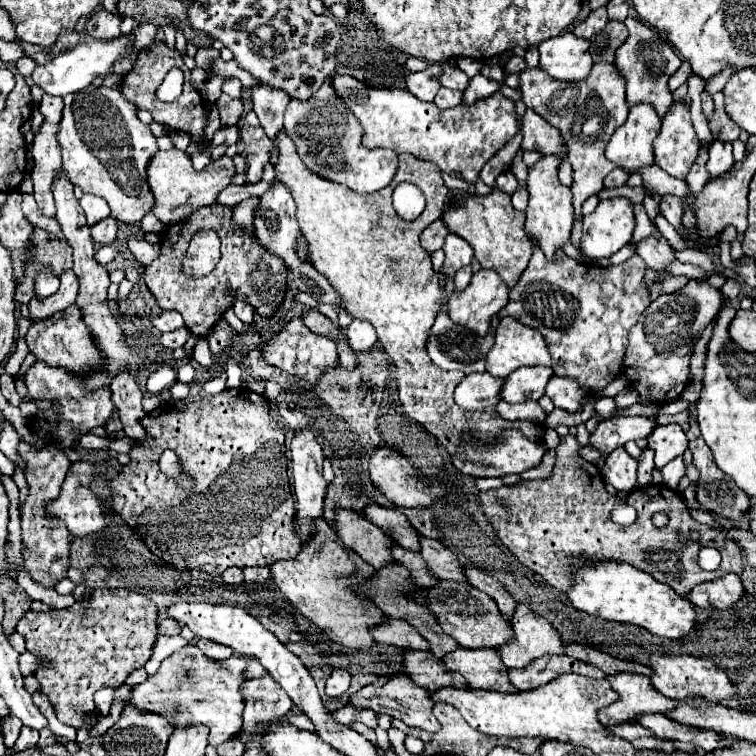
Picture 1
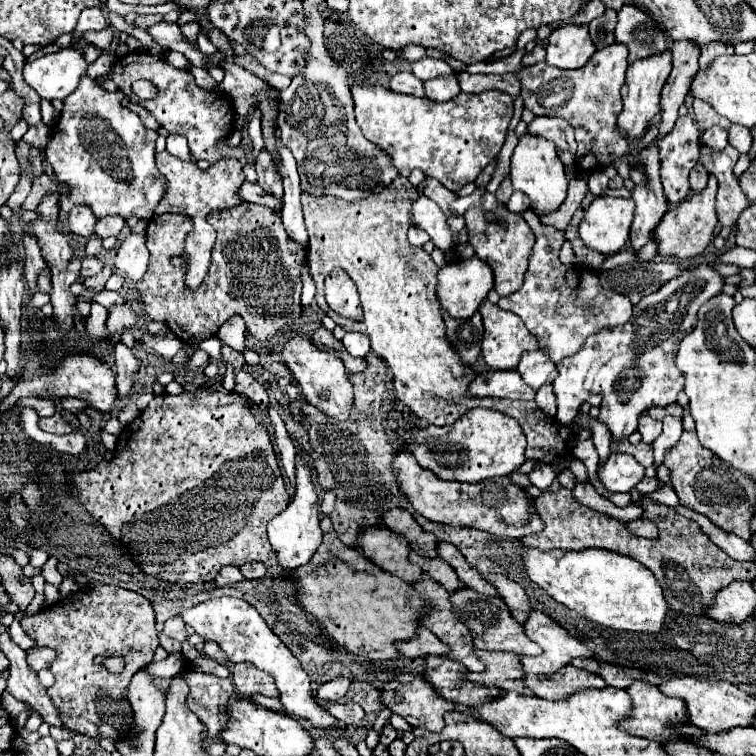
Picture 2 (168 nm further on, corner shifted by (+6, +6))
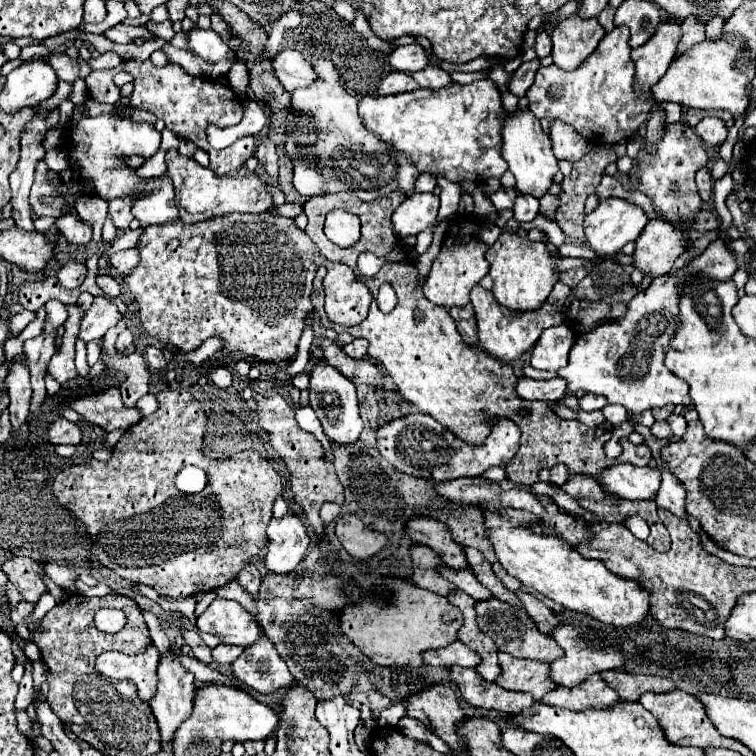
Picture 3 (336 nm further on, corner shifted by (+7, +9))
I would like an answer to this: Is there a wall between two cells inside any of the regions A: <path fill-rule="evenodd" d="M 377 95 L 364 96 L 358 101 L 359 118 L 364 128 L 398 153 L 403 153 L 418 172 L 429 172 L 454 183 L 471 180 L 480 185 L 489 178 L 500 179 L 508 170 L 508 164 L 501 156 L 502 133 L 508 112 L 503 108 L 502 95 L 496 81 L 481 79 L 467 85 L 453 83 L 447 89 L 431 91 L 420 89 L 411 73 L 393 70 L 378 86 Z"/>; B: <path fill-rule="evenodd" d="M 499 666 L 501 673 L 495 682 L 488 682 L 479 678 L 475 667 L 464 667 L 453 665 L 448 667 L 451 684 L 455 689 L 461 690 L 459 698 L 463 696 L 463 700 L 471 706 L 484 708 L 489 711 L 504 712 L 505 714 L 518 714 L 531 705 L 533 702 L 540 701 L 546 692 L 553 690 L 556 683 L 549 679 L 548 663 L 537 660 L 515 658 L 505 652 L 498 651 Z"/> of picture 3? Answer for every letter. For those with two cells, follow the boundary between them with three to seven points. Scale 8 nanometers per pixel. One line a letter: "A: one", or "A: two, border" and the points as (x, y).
A: two, border (419, 89), (393, 95), (378, 95)
B: two, border (495, 681), (506, 689), (527, 692), (535, 701)

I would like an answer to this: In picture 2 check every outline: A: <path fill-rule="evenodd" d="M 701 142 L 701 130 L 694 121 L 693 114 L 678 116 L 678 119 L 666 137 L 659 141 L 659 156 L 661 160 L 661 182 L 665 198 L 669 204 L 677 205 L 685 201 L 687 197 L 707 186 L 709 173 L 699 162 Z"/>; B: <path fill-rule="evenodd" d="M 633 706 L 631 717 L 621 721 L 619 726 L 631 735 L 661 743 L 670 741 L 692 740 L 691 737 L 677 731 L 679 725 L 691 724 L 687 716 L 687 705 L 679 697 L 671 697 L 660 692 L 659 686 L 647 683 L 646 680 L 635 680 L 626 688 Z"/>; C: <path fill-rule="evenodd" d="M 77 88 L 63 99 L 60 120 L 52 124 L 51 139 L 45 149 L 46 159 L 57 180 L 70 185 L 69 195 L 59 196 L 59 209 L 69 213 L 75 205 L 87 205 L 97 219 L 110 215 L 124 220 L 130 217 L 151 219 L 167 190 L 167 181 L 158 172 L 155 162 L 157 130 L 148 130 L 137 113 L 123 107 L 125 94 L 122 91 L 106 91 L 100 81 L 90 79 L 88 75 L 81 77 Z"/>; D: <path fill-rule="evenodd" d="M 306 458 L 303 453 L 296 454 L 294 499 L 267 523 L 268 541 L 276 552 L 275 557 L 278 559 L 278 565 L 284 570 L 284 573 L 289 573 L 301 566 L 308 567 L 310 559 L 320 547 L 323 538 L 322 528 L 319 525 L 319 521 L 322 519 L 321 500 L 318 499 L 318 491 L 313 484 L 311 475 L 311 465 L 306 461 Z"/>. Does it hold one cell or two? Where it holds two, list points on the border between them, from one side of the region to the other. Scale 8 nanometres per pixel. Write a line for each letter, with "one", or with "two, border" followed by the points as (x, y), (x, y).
A: two, border (699, 162), (689, 171), (688, 175), (692, 192)
B: one
C: one
D: one

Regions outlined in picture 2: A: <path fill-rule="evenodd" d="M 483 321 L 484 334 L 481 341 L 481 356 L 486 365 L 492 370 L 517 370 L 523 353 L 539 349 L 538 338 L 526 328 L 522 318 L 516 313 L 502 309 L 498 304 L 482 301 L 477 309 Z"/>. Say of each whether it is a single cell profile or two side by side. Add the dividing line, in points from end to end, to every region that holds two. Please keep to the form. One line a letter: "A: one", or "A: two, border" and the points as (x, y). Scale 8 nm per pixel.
A: one

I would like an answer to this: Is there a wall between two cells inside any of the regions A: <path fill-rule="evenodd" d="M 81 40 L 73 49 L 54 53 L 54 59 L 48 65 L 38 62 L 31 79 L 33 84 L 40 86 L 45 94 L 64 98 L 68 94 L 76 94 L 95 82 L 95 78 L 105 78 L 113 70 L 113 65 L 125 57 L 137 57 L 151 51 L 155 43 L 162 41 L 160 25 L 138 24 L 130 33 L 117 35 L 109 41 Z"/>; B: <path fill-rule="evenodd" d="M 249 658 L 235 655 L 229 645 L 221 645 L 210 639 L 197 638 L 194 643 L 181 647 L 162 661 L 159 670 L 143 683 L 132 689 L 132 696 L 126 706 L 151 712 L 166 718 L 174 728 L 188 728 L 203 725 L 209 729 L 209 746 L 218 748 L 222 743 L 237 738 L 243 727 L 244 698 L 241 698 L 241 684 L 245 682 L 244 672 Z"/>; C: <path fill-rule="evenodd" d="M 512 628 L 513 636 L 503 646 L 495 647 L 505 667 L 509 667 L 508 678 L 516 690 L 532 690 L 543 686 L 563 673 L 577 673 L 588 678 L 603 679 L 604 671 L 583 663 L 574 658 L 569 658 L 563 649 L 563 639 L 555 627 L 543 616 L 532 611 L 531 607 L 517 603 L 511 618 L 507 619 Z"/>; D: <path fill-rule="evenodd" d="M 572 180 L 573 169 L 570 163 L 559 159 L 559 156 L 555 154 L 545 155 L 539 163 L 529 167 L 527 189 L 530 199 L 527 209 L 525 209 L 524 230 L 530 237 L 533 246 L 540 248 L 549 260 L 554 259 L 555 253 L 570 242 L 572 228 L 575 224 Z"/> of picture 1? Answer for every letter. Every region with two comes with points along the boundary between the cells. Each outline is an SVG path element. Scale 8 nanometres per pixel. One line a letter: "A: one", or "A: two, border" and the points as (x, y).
A: one
B: two, border (193, 643), (205, 654), (219, 659), (233, 654)
C: two, border (564, 654), (544, 653), (534, 658), (526, 666), (509, 668)
D: two, border (561, 160), (557, 166), (557, 177), (562, 184), (570, 186)

